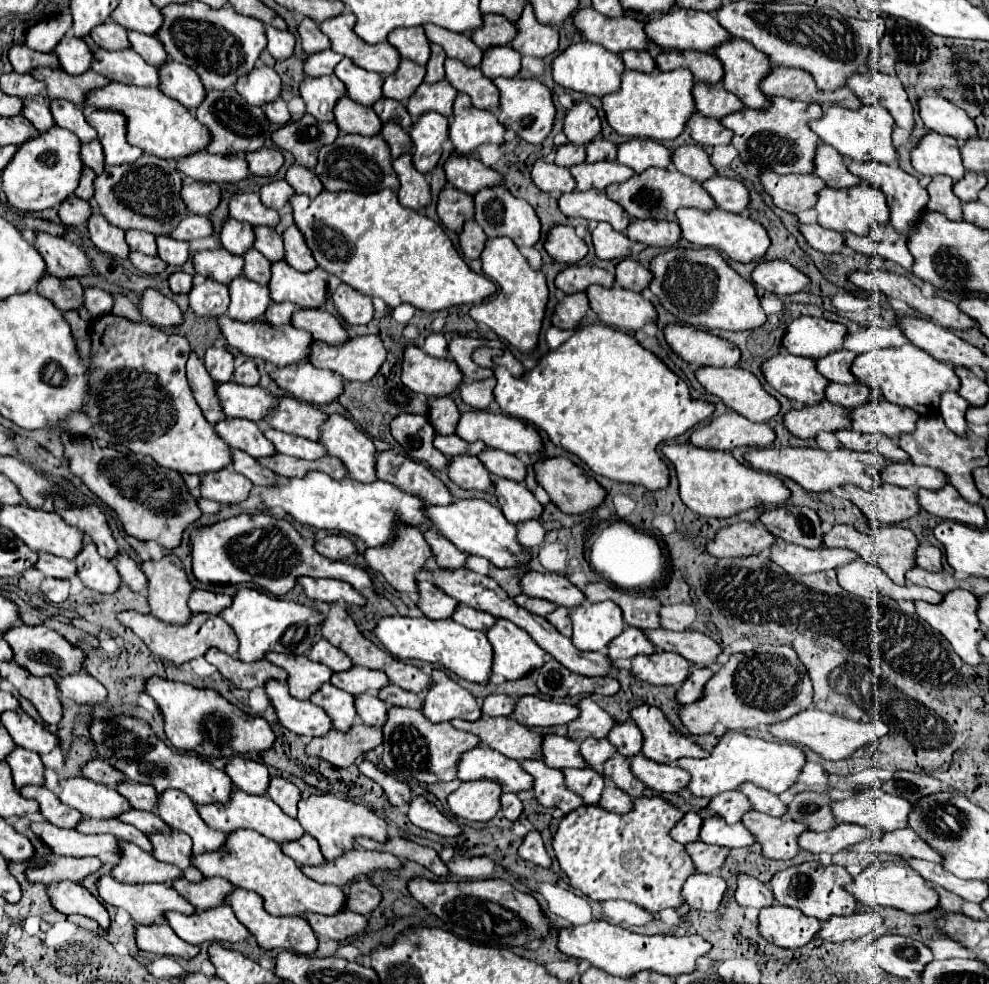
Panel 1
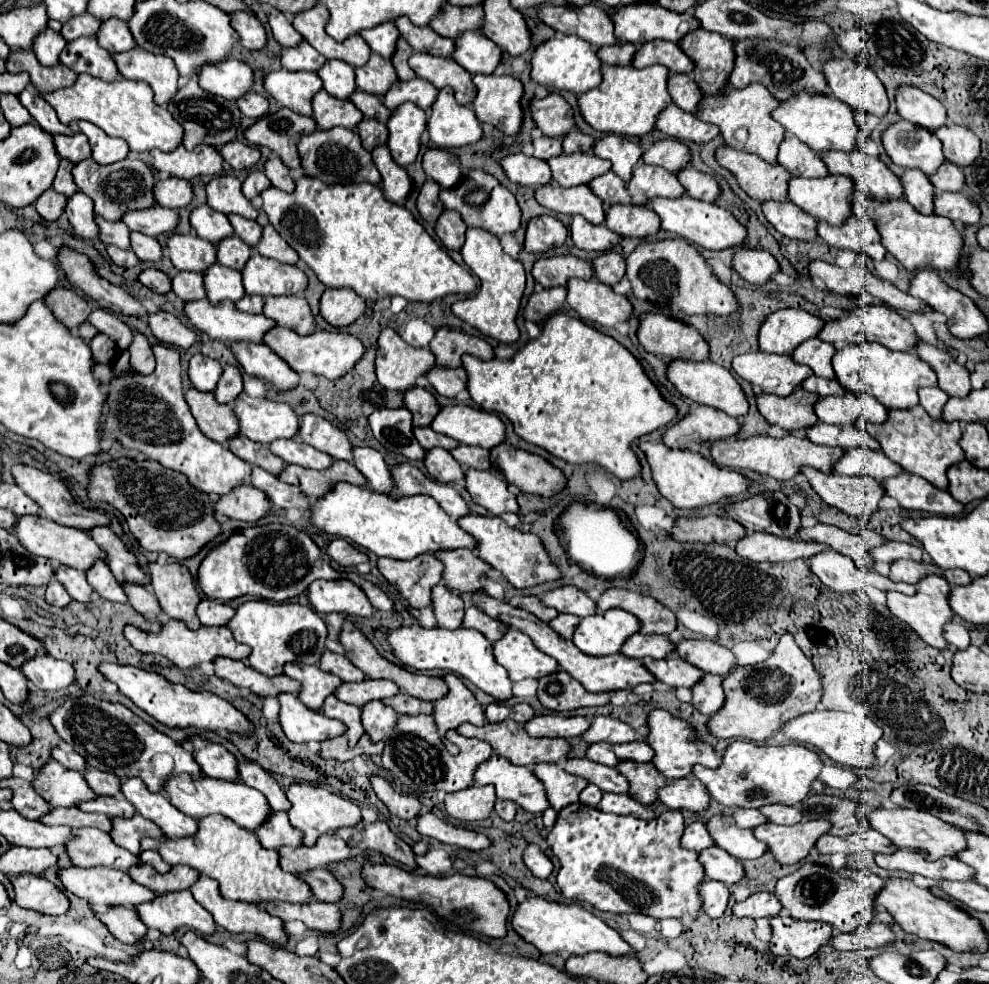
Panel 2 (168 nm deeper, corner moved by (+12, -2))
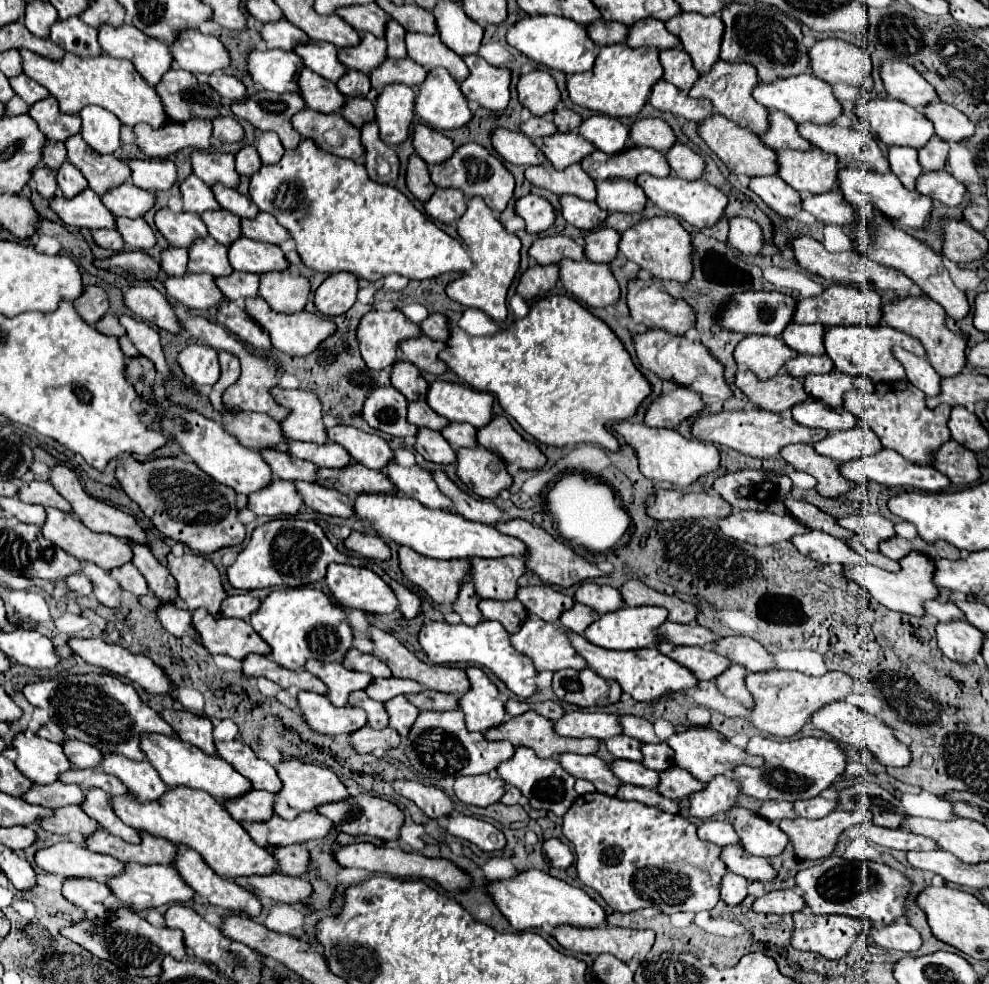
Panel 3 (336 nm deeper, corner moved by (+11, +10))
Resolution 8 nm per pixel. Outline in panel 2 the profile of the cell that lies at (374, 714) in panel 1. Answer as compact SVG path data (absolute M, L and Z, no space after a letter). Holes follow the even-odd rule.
M378 700L366 702L362 706L362 726L374 742L388 736L388 730L392 730L392 726L396 724L396 718L396 712Z

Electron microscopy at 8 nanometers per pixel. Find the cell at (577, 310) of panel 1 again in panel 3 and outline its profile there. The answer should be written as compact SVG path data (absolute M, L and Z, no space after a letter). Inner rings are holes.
M549 264L549 266L531 266L527 268L517 284L517 294L523 296L525 300L535 300L545 296L555 282L559 280L559 266L557 264Z

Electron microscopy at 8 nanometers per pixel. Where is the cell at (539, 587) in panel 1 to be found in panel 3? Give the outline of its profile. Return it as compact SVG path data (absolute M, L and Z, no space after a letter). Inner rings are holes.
M593 582L579 586L575 600L597 610L597 612L601 612L601 614L615 612L615 610L623 608L623 604L625 604L619 590L615 590L611 586L599 586L599 584L593 584Z

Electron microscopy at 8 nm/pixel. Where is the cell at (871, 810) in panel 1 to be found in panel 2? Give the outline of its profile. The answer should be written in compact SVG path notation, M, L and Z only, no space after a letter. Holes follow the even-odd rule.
M860 808L858 816L864 818L874 830L884 834L894 846L910 848L910 850L926 850L930 856L928 860L936 860L940 856L954 856L958 850L964 850L964 834L960 828L942 822L940 818L924 812L924 810L910 810L910 808Z

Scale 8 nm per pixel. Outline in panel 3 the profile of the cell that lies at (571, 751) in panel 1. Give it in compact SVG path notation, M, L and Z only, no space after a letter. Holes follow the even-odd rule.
M615 760L611 764L611 770L625 784L643 786L643 788L657 788L657 784L659 784L659 774L655 770L645 768L641 762L621 762L621 760Z

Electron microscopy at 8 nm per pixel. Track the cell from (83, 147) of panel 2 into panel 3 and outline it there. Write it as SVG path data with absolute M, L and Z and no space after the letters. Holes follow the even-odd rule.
M53 96L35 102L29 108L29 116L37 122L39 130L49 140L65 140L81 130L79 114L63 114Z

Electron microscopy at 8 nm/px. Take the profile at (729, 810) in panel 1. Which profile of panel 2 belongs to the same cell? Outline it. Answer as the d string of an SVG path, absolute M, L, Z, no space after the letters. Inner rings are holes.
M734 808L732 818L736 826L740 828L752 828L752 826L758 826L760 822L766 822L766 818L758 810L752 810L752 808Z

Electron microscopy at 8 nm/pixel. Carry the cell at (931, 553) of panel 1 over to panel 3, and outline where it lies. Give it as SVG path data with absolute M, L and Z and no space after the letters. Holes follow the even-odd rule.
M851 514L845 518L837 518L837 524L851 530L863 544L871 542L871 552L877 550L879 542L895 536L893 522L879 514Z

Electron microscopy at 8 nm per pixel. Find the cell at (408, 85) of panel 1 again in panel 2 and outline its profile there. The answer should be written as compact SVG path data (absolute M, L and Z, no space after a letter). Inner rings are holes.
M372 54L366 66L356 68L356 84L360 90L368 94L384 96L394 82L398 82L394 66L390 60L382 58L380 54Z

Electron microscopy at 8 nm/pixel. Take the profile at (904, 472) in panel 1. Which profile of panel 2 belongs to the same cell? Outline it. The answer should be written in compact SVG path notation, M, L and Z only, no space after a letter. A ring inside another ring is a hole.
M870 448L846 450L844 458L836 462L836 472L846 476L872 476L878 482L904 474L904 470L896 462L886 458L882 450Z

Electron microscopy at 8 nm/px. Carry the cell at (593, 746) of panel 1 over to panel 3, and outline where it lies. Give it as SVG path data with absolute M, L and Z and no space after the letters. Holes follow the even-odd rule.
M619 734L619 736L613 736L605 742L607 750L619 758L619 760L631 760L631 762L641 762L643 760L643 754L641 754L641 742L637 742L635 738L631 736L625 736L625 734Z

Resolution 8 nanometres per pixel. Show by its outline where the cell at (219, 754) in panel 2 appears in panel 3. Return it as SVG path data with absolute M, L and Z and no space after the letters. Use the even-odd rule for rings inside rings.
M163 710L163 718L169 722L169 726L175 730L175 734L183 740L189 742L203 752L215 756L215 744L213 744L213 734L211 734L211 722L205 716L193 714L189 710Z

